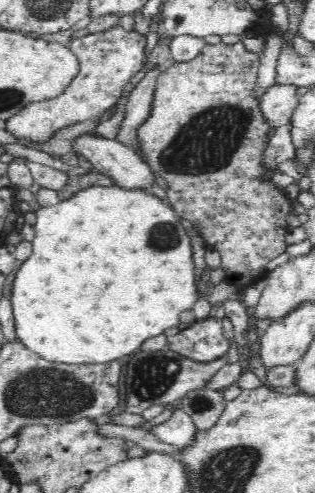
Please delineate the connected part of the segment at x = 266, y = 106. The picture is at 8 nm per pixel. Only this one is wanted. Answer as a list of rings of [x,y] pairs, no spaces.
[[[273,85],[258,98],[258,108],[265,125],[277,128],[287,125],[291,112],[298,104],[297,87]]]

